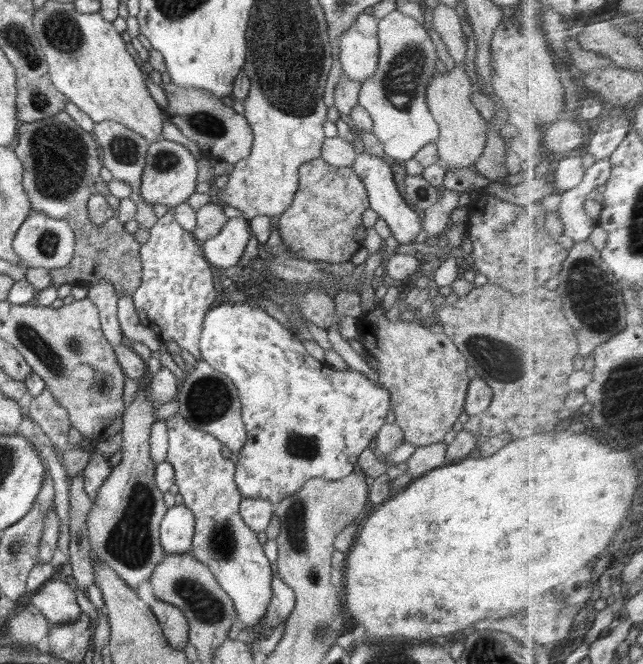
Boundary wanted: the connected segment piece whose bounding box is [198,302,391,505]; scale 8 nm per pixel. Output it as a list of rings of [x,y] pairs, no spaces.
[[[239,302],[232,304],[222,303],[212,309],[204,317],[202,321],[202,333],[200,333],[200,356],[214,370],[230,377],[230,380],[237,388],[238,396],[241,402],[241,417],[246,430],[246,442],[240,452],[238,452],[239,460],[235,464],[234,482],[236,482],[238,490],[243,497],[246,498],[262,498],[268,500],[272,504],[282,502],[282,499],[294,492],[298,492],[304,483],[310,478],[325,478],[331,481],[347,477],[350,472],[354,471],[358,456],[362,454],[369,446],[373,445],[373,439],[378,435],[380,428],[386,422],[388,410],[391,408],[389,392],[382,386],[376,385],[366,374],[354,370],[352,367],[344,370],[336,370],[326,362],[318,361],[310,355],[302,342],[298,340],[296,335],[286,329],[278,320],[266,313],[260,307],[250,306],[250,303]]]

